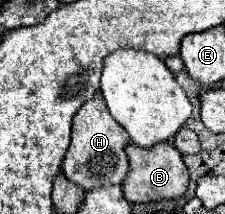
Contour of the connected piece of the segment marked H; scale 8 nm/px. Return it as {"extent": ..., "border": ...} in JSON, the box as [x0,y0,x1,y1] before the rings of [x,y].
{"extent":[62,90,130,190],"border":[[[98,90],[92,100],[88,100],[72,120],[72,142],[62,162],[62,170],[70,180],[76,180],[84,190],[92,190],[104,184],[122,184],[128,172],[128,160],[124,146],[130,142],[126,130],[110,116],[102,92]]]}

